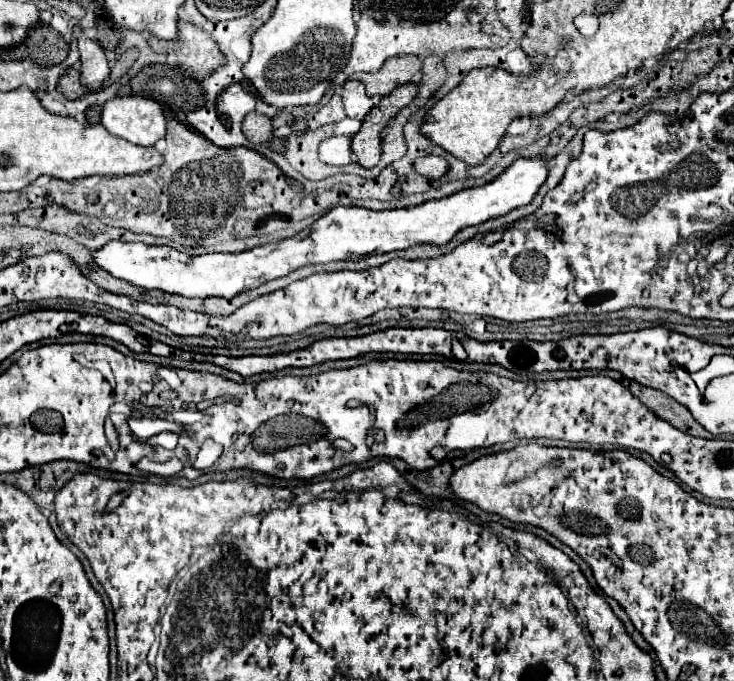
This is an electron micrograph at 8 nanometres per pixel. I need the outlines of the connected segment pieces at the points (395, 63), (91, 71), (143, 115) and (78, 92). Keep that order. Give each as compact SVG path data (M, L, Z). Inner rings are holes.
M415 55L391 57L377 73L361 73L359 81L365 83L369 97L389 95L395 87L411 83L421 71L421 59Z
M73 27L73 35L81 53L81 81L85 81L89 87L101 85L109 77L109 61L105 57L103 47L87 39L81 27Z
M135 95L109 99L103 107L101 123L111 135L143 147L155 145L167 133L161 105Z
M69 69L63 77L61 77L61 81L59 81L59 89L61 89L61 93L67 97L67 99L79 99L79 97L83 97L85 93L87 93L87 87L85 85L81 85L81 81L79 81L79 71L75 71L75 69Z

